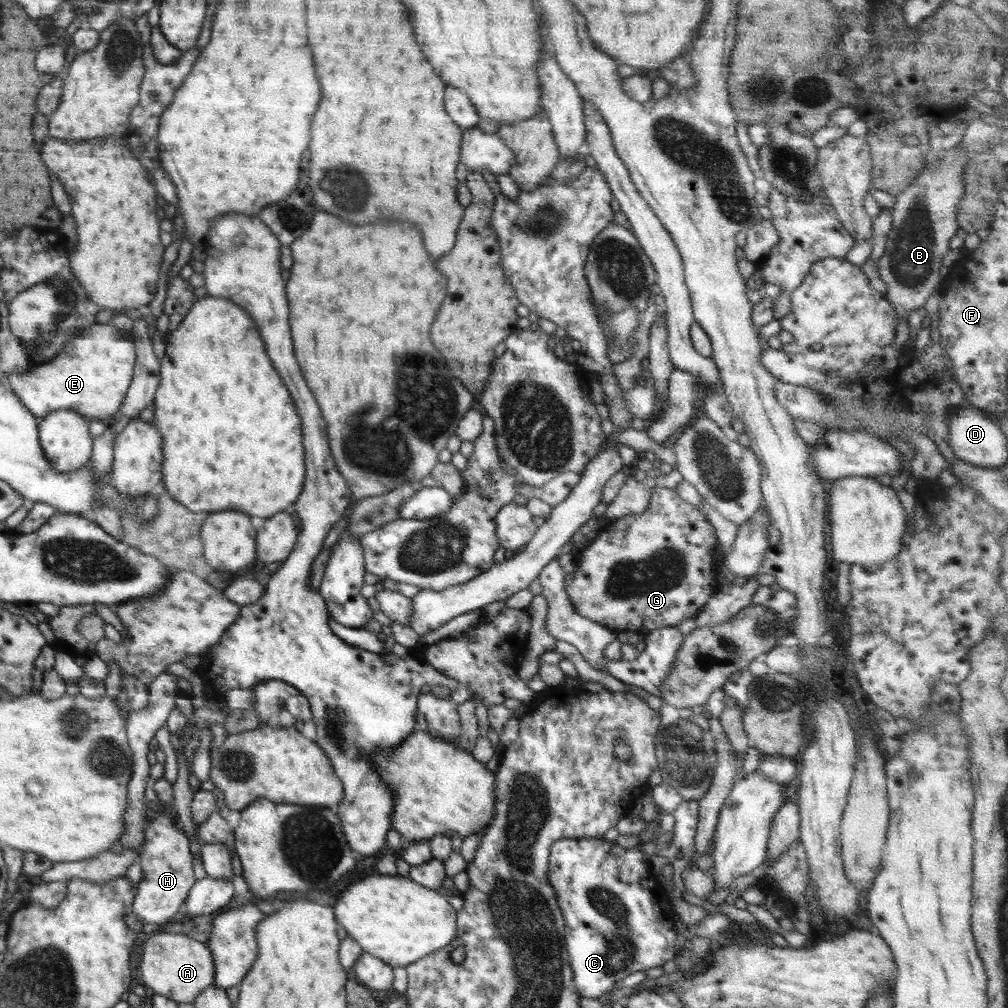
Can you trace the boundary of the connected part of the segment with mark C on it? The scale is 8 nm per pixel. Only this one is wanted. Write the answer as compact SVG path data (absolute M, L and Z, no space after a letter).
M661 813L657 814L654 820L648 821L646 830L640 834L641 841L639 846L633 849L625 849L618 845L617 841L606 841L604 838L559 838L550 847L547 877L549 878L550 886L556 893L557 903L565 920L565 942L569 954L570 968L572 968L573 972L574 985L578 995L584 998L598 999L605 992L613 991L615 984L625 979L629 974L640 972L640 970L645 971L655 966L663 966L675 957L674 941L678 932L675 927L676 918L673 916L671 900L668 898L668 893L664 891L663 886L656 881L657 873L652 868L649 857L646 858L641 850L643 844L650 842L662 832L658 825L660 815Z

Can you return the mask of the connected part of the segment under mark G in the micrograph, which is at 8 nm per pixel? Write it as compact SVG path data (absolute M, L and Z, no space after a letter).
M659 483L657 487L651 490L651 495L650 506L646 508L644 514L618 518L615 523L601 529L597 537L588 545L588 548L584 549L584 552L579 552L580 561L578 568L574 572L572 582L565 588L569 601L580 616L584 616L585 619L598 623L604 628L616 633L632 630L632 632L638 632L645 637L651 630L664 627L677 627L683 620L686 620L686 618L698 616L705 602L708 602L708 599L712 596L712 593L717 591L719 585L719 581L717 580L719 571L716 564L719 542L712 524L700 511L694 509L688 502L682 500L676 490L663 488Z

